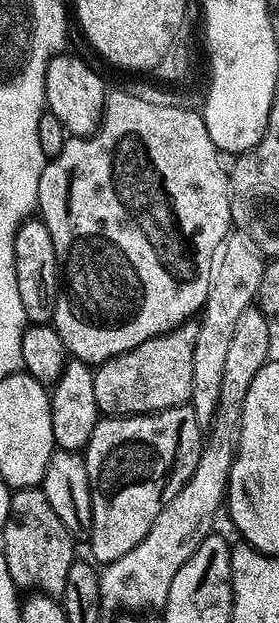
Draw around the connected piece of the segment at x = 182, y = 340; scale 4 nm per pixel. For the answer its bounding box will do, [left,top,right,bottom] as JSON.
[93,332,195,417]

